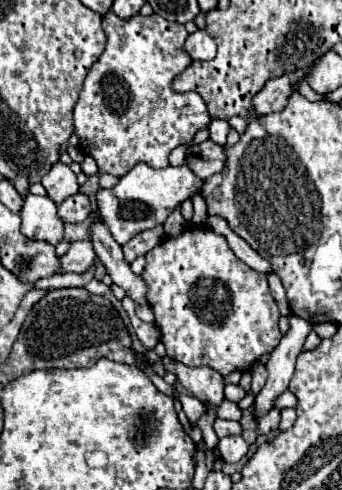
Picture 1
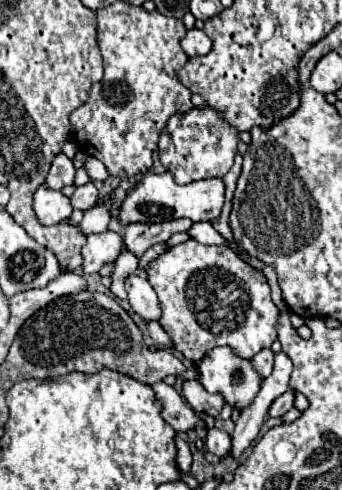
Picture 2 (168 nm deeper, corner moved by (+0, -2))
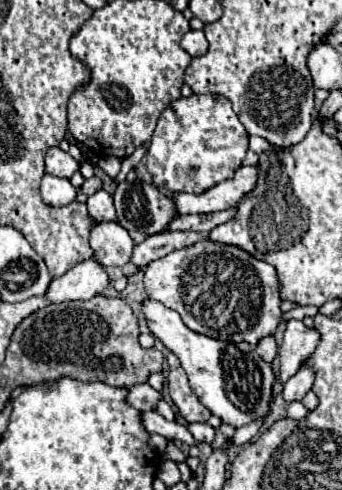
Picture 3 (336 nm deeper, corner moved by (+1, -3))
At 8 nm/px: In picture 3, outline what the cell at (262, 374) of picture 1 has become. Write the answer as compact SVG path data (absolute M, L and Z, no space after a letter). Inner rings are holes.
M266 336L266 338L262 338L262 340L258 342L258 346L256 346L256 352L260 354L260 358L262 358L264 362L270 364L270 362L276 358L276 354L278 354L274 336Z

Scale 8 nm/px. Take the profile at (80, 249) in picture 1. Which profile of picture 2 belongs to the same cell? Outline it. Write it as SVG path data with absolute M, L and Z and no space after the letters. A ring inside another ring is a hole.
M105 231L99 235L89 235L83 247L83 271L85 275L97 273L103 265L115 263L117 257L125 251L123 237L115 231Z

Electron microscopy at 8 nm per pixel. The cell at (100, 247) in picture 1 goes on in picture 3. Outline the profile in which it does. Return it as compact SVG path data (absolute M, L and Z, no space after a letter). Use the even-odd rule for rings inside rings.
M150 298L142 302L142 312L146 316L150 332L180 358L194 394L212 414L220 416L222 422L228 422L234 428L250 424L262 414L268 414L268 400L272 396L272 384L276 376L272 372L272 366L268 368L268 364L256 354L254 346L246 342L226 344L192 332L190 328L186 328L178 312Z

